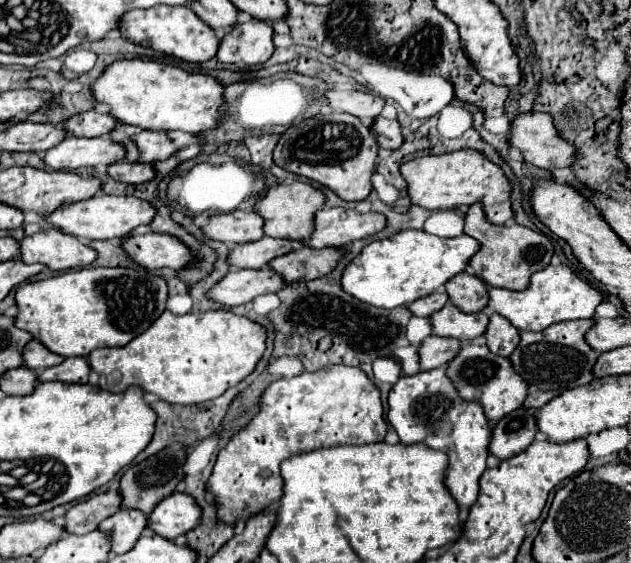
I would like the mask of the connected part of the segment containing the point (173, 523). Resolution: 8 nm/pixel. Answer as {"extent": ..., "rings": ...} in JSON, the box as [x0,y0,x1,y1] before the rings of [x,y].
{"extent":[149,493,201,539],"rings":[[[173,493],[149,515],[149,529],[165,539],[193,531],[201,523],[201,507],[189,493]]]}

